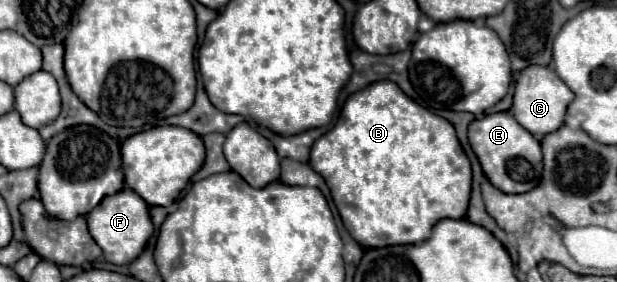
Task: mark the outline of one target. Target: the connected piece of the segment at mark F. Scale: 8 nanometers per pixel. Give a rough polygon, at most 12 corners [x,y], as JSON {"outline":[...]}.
{"outline":[[131,188],[87,214],[111,264],[129,264],[153,234],[149,204]]}

